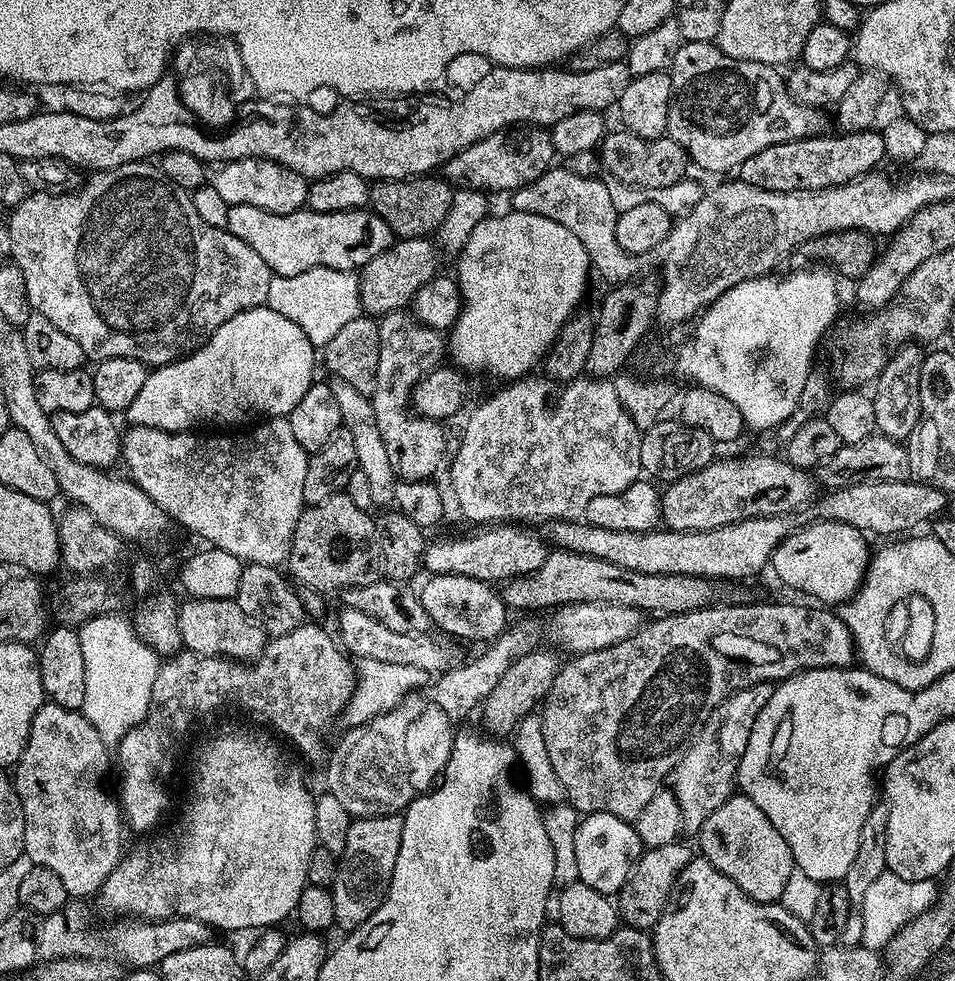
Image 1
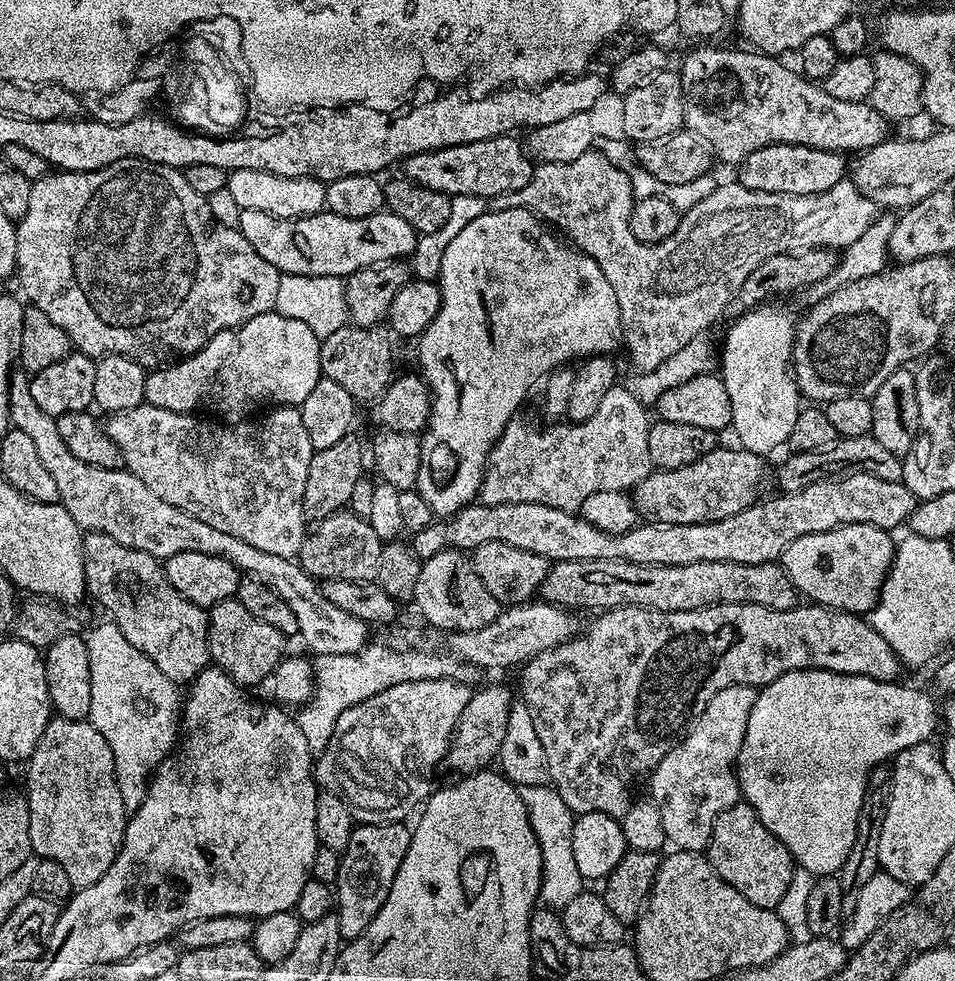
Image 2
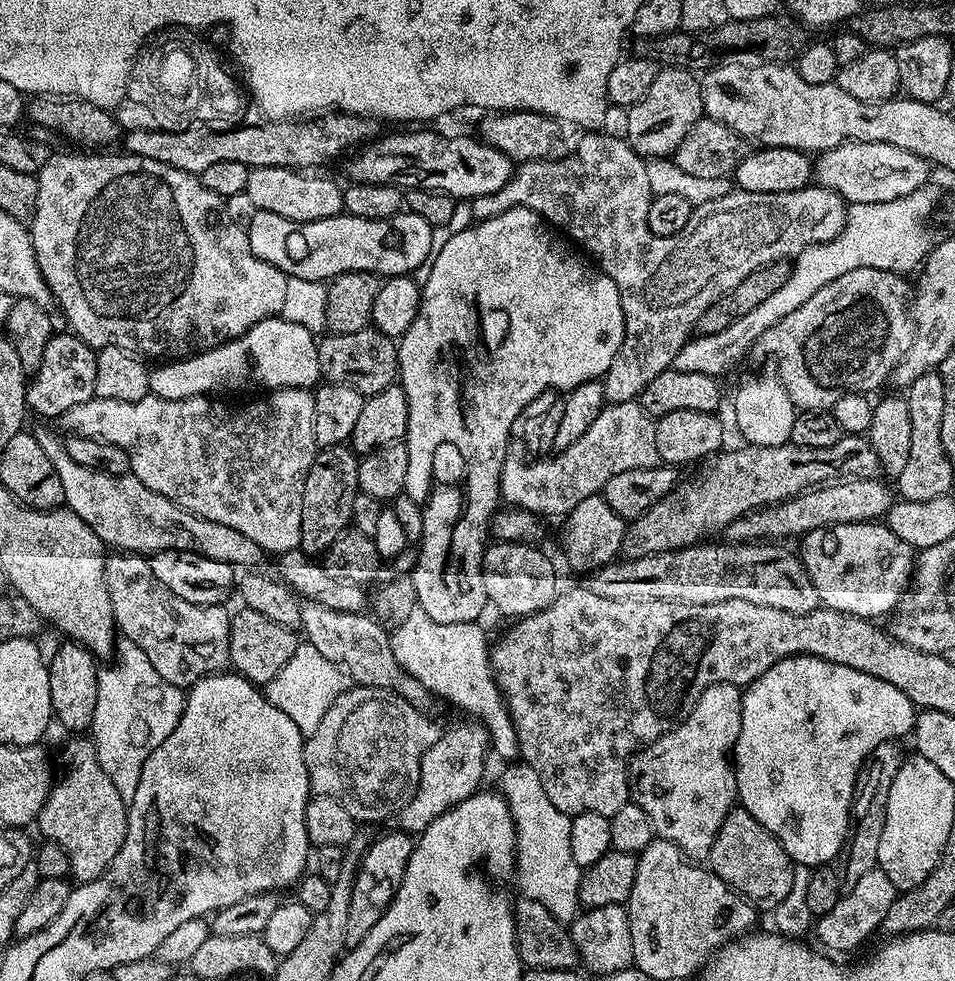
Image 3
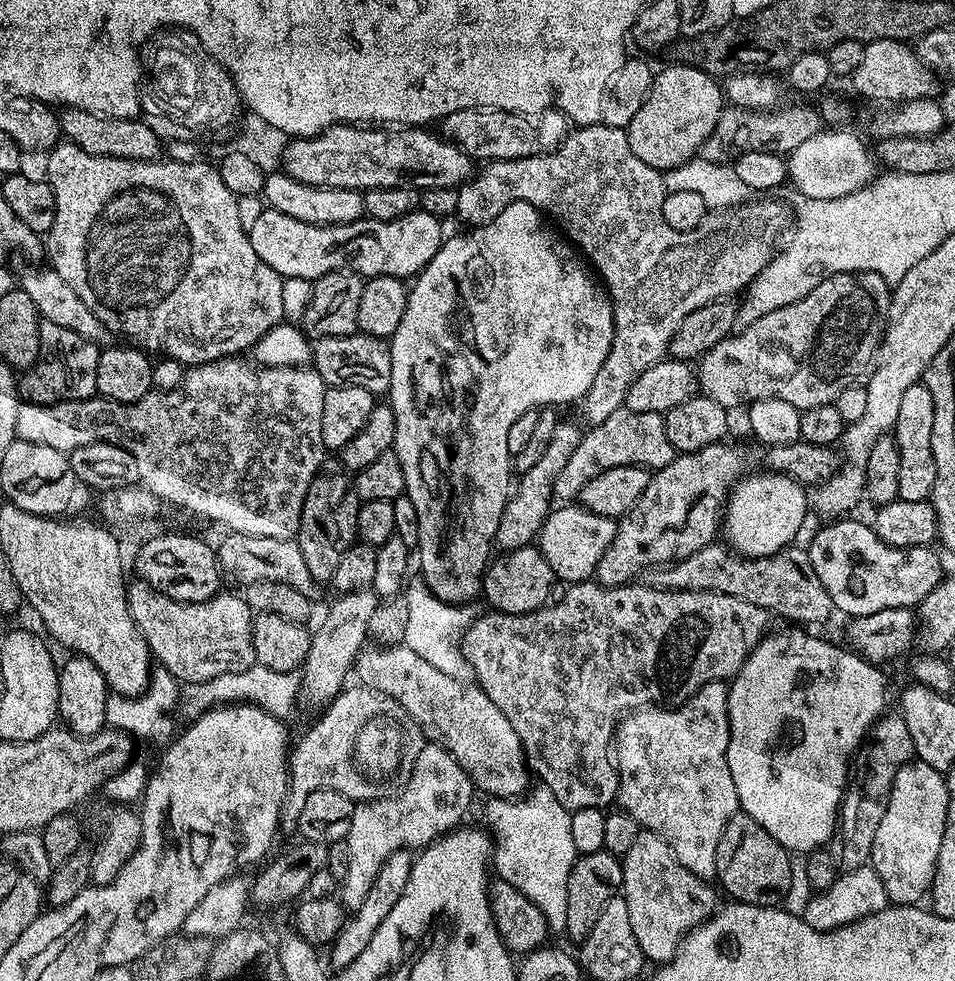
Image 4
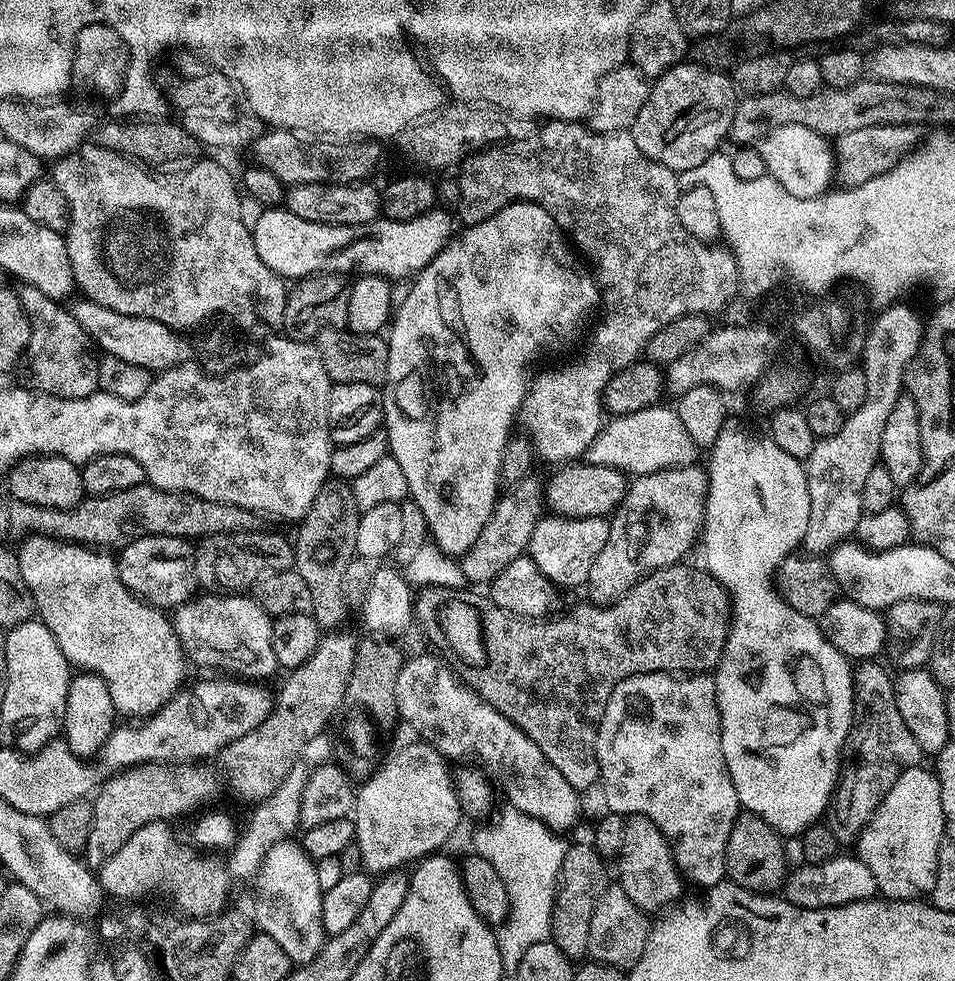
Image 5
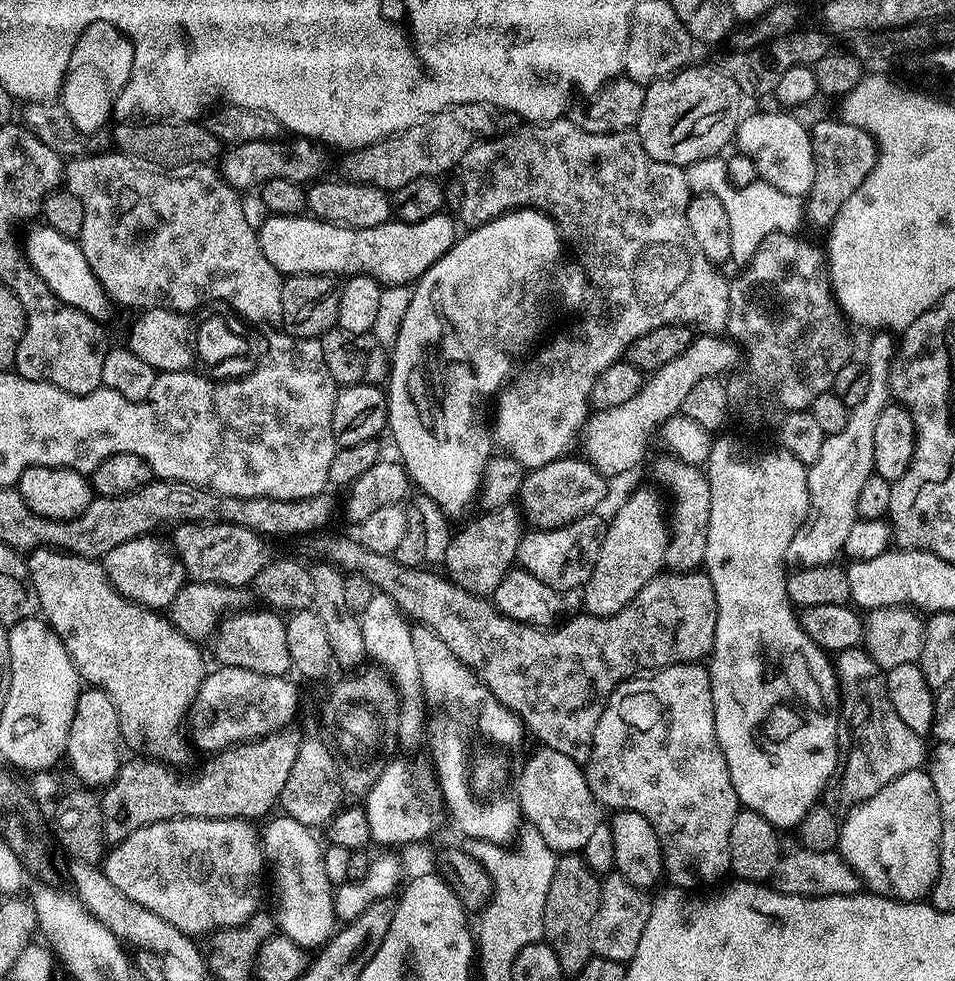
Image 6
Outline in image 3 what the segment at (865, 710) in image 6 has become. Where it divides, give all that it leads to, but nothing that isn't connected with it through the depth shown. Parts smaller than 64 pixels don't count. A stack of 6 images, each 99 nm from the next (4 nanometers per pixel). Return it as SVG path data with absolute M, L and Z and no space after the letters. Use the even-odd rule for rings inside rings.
M895 740L882 742L882 746L874 746L874 750L860 767L856 793L852 795L851 835L834 864L839 874L841 891L853 889L864 874L877 867L878 841L882 838L882 826L886 826L886 802L890 798L890 782L894 782L894 774L898 774L906 759L906 752L900 746Z

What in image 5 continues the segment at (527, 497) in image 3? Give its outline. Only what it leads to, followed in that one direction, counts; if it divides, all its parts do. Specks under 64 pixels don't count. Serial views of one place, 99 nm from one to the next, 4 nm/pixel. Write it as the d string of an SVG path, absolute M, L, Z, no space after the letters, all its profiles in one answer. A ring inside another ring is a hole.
M657 406L638 410L638 414L612 416L601 427L599 434L590 442L586 453L589 464L619 468L633 477L645 476L663 468L681 468L684 464L697 463L698 449L686 434L682 420L678 418L675 407Z

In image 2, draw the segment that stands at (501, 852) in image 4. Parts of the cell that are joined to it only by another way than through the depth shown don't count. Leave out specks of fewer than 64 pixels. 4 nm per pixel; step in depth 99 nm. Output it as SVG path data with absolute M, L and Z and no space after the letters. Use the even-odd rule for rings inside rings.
M547 783L521 787L520 797L528 808L528 817L534 838L538 838L540 843L542 872L539 899L549 909L562 910L573 898L578 898L578 894L585 891L586 888L584 876L578 874L578 866L574 862L574 846L572 845L574 814L566 806L566 802L562 802L556 789Z

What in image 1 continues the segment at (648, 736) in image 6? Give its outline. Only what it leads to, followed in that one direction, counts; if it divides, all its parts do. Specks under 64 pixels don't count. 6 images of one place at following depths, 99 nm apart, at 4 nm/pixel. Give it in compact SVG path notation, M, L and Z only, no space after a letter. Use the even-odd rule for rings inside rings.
M765 682L749 688L739 688L737 692L727 696L712 711L710 718L704 721L704 729L700 731L691 747L680 757L680 762L676 765L675 773L670 780L670 791L676 795L683 827L687 831L689 828L692 834L699 833L706 818L710 818L710 814L714 814L714 810L718 810L718 806L722 806L722 802L726 802L734 794L734 789L738 784L736 772L740 768L740 759L746 750L746 742L750 742L750 730L754 730L754 722L758 722L758 714L762 714L762 706L770 702L772 690L773 685Z

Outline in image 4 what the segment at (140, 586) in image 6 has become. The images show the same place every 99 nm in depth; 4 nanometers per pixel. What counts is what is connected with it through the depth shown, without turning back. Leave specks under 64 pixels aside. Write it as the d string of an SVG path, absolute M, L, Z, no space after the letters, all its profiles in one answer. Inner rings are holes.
M161 534L143 541L136 552L136 573L155 592L175 600L206 602L222 588L220 567L216 561L215 547L196 536L167 536Z

